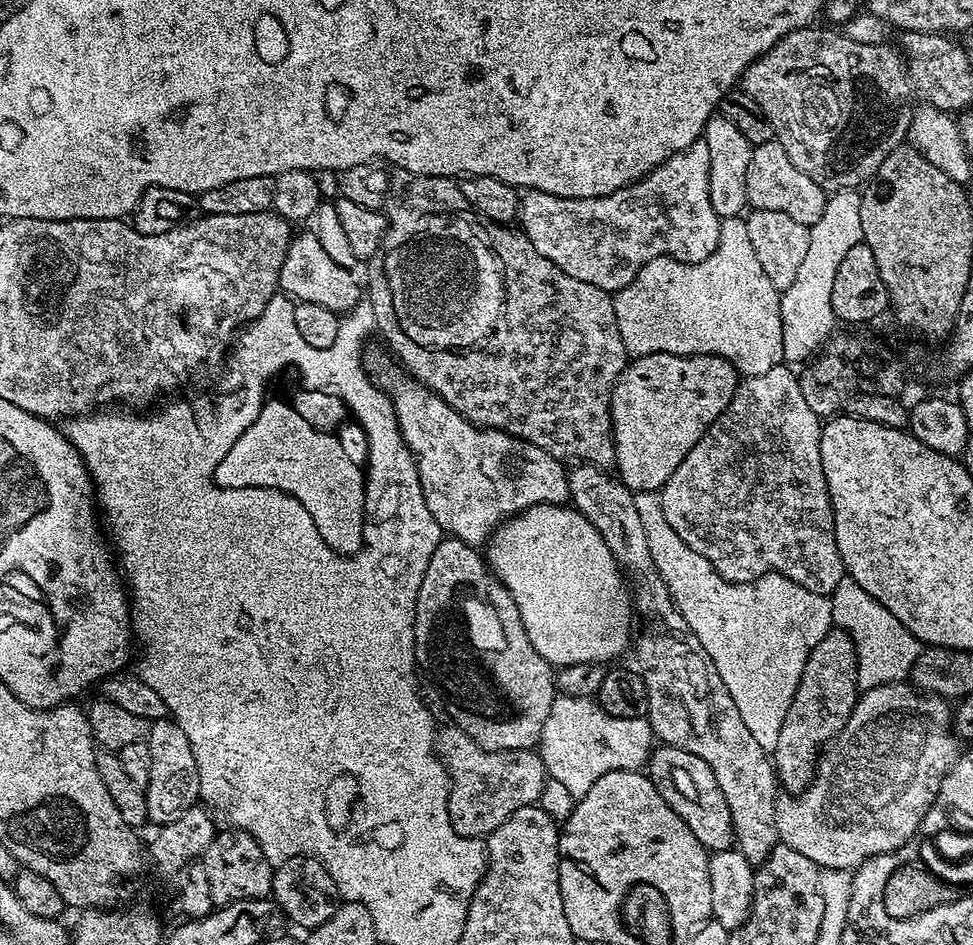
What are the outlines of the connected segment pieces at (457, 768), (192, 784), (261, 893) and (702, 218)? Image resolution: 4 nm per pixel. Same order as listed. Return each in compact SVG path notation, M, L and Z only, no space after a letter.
M437 727L434 732L434 747L437 756L448 771L448 813L450 826L463 836L486 838L514 810L530 806L539 801L544 792L546 773L539 751L531 748L522 750L486 750L460 728Z
M165 718L151 721L146 739L150 746L150 782L144 789L148 818L153 825L163 826L182 818L185 810L200 800L198 768L190 750L190 738L182 734L175 720Z
M220 830L206 846L202 857L204 876L210 882L210 898L213 905L223 906L230 902L265 899L272 891L274 865L268 861L258 842L248 832L239 830Z
M701 138L669 156L666 162L646 173L641 180L634 180L605 196L562 198L533 188L521 191L518 196L518 224L528 234L527 243L535 255L546 258L558 270L570 274L570 278L578 278L578 282L590 282L590 286L615 294L636 277L636 271L643 264L654 258L668 256L683 264L697 264L714 252L720 241L722 216L714 210L714 206L710 206L713 195L710 152Z

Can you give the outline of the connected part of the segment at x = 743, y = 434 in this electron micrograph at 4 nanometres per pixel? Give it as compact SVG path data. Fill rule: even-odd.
M779 363L766 374L745 376L737 383L726 410L660 489L661 514L690 550L702 554L713 571L732 584L749 584L767 572L781 572L798 586L814 590L814 594L831 596L846 573L838 554L832 503L822 474L822 420L802 398L797 373L791 371L791 367Z

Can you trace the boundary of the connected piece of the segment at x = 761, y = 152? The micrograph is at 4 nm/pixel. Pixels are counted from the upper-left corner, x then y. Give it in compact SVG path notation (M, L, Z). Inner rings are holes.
M767 140L765 144L755 145L750 158L750 170L746 170L746 182L742 185L742 194L748 199L748 208L752 210L778 210L781 214L790 214L794 222L811 226L818 222L826 199L825 185L814 182L810 174L802 174L786 150L777 140Z

